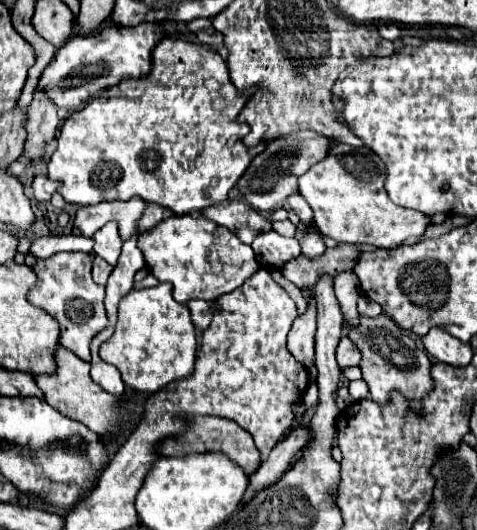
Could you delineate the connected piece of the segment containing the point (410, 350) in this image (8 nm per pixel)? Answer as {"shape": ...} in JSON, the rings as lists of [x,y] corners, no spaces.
{"shape":[[[385,314],[377,318],[361,318],[361,324],[349,330],[349,338],[357,342],[357,348],[363,354],[359,366],[363,370],[363,380],[369,384],[373,402],[385,406],[391,400],[391,392],[399,392],[409,402],[409,410],[421,414],[421,400],[435,388],[429,356]]]}

